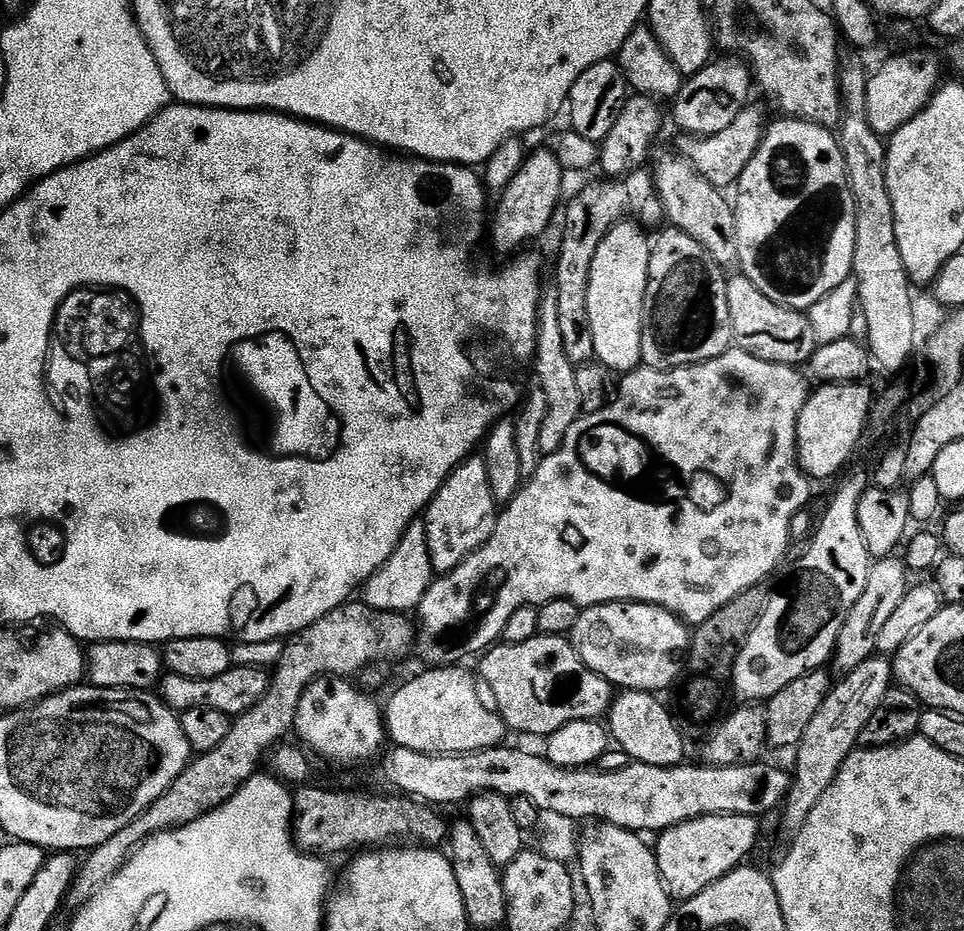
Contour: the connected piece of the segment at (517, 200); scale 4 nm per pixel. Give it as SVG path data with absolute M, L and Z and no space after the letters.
M555 151L536 152L533 156L531 153L525 159L522 170L514 174L514 182L510 182L510 186L499 197L500 205L496 208L496 217L493 220L491 217L490 220L492 248L498 255L504 256L500 258L519 253L528 246L523 244L538 239L551 226L552 219L555 216L557 219L558 209L561 207L560 195L564 192L564 176L566 177L566 169L561 166Z

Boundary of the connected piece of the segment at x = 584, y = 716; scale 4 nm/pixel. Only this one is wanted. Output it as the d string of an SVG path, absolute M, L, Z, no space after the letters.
M541 634L521 644L497 642L479 660L479 679L492 691L491 703L511 731L547 738L570 722L599 721L612 707L613 684L582 662L571 639Z

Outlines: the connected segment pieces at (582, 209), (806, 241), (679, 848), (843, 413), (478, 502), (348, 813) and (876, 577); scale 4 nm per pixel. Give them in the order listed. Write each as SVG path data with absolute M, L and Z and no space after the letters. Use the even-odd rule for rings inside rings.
M648 170L632 172L619 178L600 178L597 184L588 184L563 209L564 241L560 244L560 257L556 260L556 293L554 299L558 306L558 322L562 329L563 349L566 358L577 366L596 360L594 334L590 334L590 314L586 310L590 268L594 254L602 238L616 224L631 218L641 226L665 223L664 207L660 195L656 193L656 181ZM565 211L565 212L564 212Z
M779 119L767 125L764 138L760 141L760 148L754 154L754 158L750 158L746 170L742 170L734 188L736 191L734 207L738 222L738 254L740 255L738 268L746 278L750 278L750 282L754 282L754 286L758 286L758 290L762 290L762 294L766 294L774 302L778 302L784 308L807 310L814 306L814 302L826 298L830 290L842 286L842 282L846 282L853 275L852 263L856 249L856 203L852 197L852 188L848 184L848 171L837 133L833 129L823 128L821 124L815 124L809 120Z
M699 816L696 820L687 820L677 824L674 828L665 828L659 833L660 841L655 841L654 851L660 877L664 880L664 887L668 889L673 901L683 902L702 894L706 886L718 882L735 868L741 867L744 860L756 848L760 840L761 821L754 816Z
M864 382L821 384L809 395L798 418L796 457L804 475L813 481L830 479L835 472L842 471L844 463L858 452L874 401L874 392L866 385Z
M473 454L448 475L436 497L428 503L426 523L433 573L452 572L462 566L494 534L497 515L498 505L490 490L486 462L483 455Z
M305 782L295 789L292 798L292 834L296 847L321 858L332 858L335 852L353 850L375 850L381 846L392 846L397 842L415 842L420 846L440 846L447 841L449 821L439 816L435 807L403 794L392 796L367 796L364 792L343 792L340 788L319 788L313 782Z
M895 555L877 559L868 570L866 590L862 590L862 598L854 602L846 622L836 639L836 650L832 653L830 672L833 677L849 676L862 662L871 660L877 655L876 639L882 631L885 622L898 610L902 598L906 598L910 587L910 573L903 559L896 560Z

